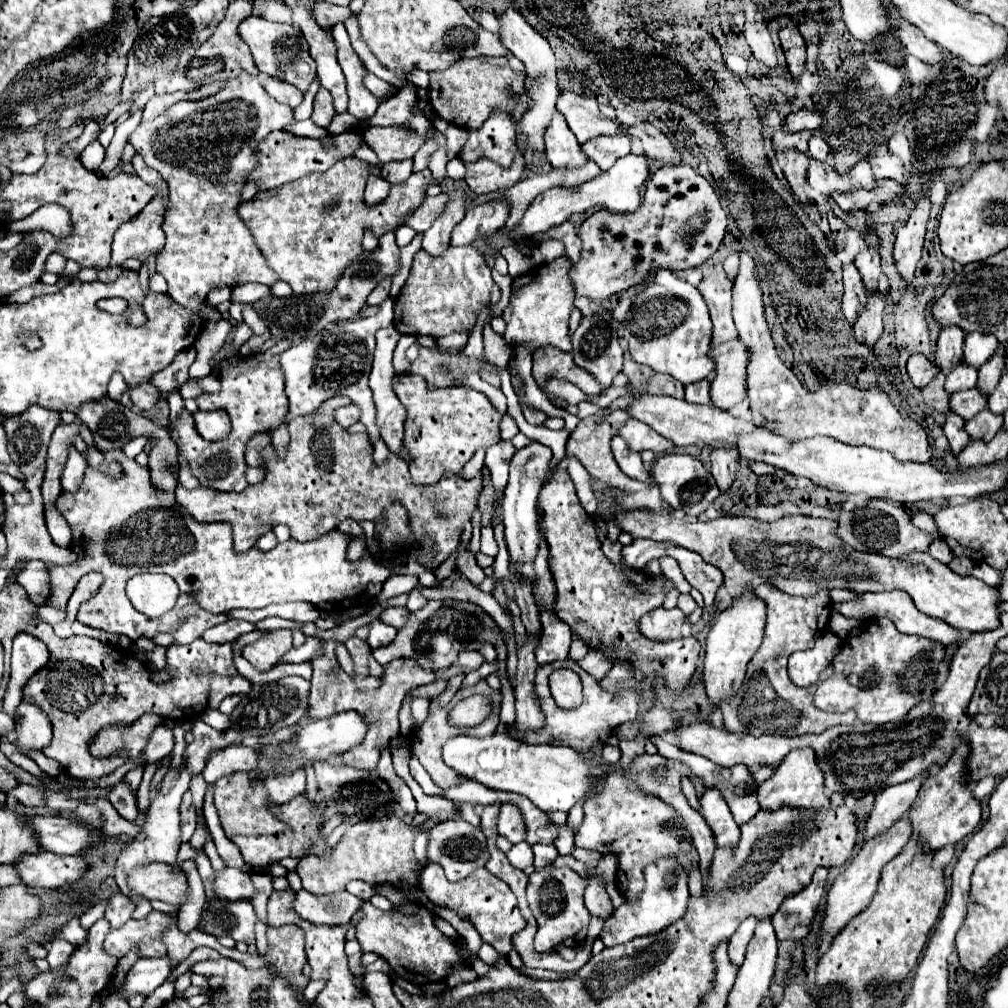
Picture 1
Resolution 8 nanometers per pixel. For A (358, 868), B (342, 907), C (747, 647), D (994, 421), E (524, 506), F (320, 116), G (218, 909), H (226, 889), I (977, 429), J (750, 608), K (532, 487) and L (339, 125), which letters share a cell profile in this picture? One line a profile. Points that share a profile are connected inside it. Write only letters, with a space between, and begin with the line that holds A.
A
B
C J
D I
E K
F
G
H
L

